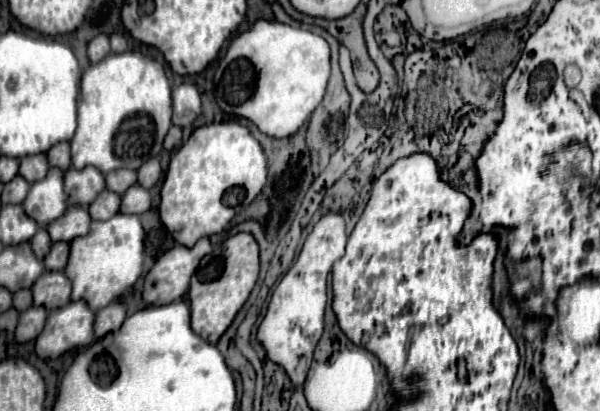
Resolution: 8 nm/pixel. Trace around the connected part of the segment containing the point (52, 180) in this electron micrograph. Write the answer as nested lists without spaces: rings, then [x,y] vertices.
[[[50,167],[46,179],[30,185],[22,207],[26,215],[30,215],[40,227],[46,227],[46,223],[58,219],[58,215],[64,215],[70,207],[64,193],[64,171]]]

